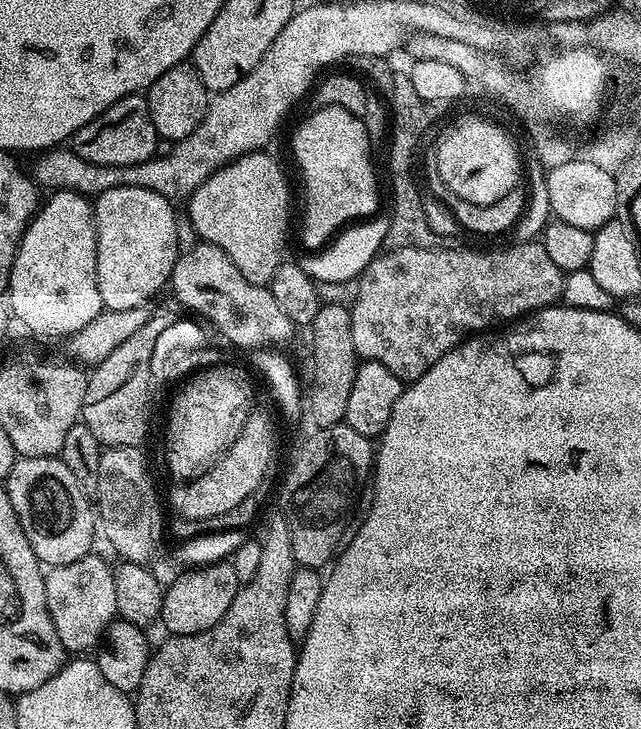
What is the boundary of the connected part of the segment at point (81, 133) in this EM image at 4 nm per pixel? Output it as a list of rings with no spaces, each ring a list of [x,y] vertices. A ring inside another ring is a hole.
[[[137,94],[114,102],[98,118],[86,122],[70,141],[70,148],[88,163],[98,166],[134,166],[156,156],[156,131],[147,99]]]

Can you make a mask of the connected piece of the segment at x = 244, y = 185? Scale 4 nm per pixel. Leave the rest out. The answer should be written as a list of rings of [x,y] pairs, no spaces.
[[[267,151],[249,152],[240,156],[225,168],[218,169],[213,176],[206,178],[191,196],[187,197],[188,220],[197,232],[199,239],[206,244],[213,244],[222,250],[238,266],[246,282],[261,286],[271,285],[274,270],[285,263],[284,243],[288,240],[288,180],[280,169],[280,164]]]

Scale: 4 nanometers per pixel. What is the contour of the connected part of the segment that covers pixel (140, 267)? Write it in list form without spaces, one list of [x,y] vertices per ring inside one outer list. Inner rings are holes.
[[[118,186],[95,197],[96,277],[107,311],[144,308],[147,300],[169,287],[174,262],[182,251],[172,208],[173,201],[138,186]]]

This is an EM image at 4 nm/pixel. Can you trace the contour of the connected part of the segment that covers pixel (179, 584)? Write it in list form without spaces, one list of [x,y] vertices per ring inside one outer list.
[[[231,562],[206,564],[180,573],[181,576],[164,589],[159,623],[164,624],[165,633],[174,636],[202,634],[202,630],[210,630],[210,626],[222,622],[222,614],[230,610],[230,602],[234,602],[242,586],[240,579],[234,574]]]

